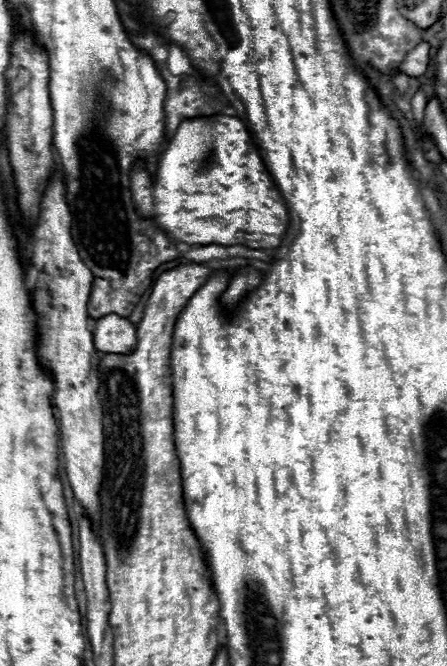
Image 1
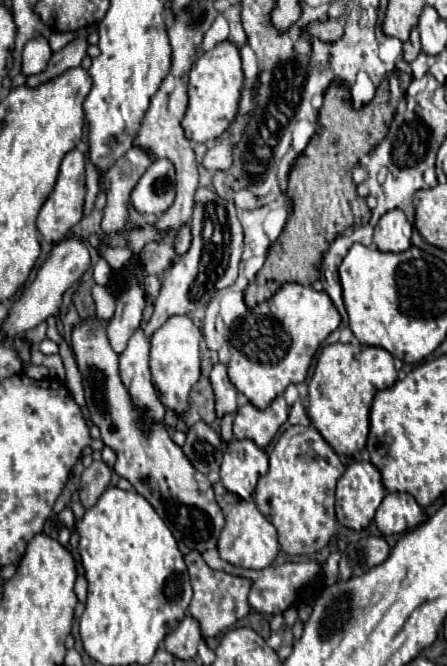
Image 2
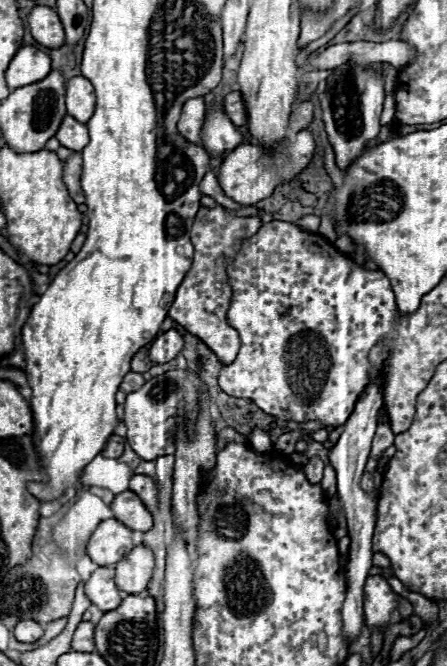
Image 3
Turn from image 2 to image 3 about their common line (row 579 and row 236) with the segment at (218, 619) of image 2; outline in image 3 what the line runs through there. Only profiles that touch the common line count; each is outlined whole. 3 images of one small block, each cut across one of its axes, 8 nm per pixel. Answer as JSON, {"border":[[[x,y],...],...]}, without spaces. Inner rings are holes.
{"border":[[[202,208],[190,230],[190,240],[194,244],[194,262],[186,278],[176,290],[176,298],[168,310],[168,316],[184,326],[190,334],[198,336],[224,364],[230,364],[240,348],[238,332],[228,326],[226,312],[230,306],[232,290],[226,278],[226,260],[236,254],[240,242],[252,236],[260,228],[260,218],[236,218],[218,208]]]}

